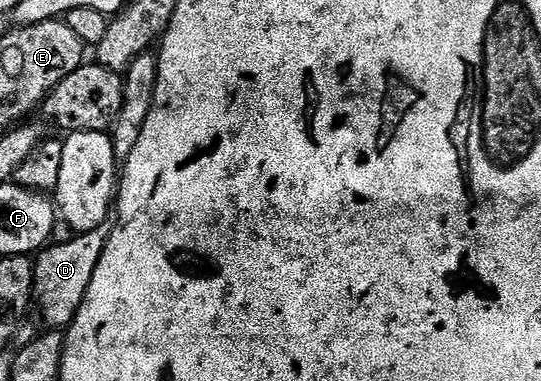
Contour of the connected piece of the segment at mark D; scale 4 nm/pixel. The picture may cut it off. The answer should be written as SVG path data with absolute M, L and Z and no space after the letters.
M103 222L88 233L75 235L68 242L49 245L35 255L36 287L34 289L34 306L40 309L40 318L48 328L66 328L74 320L78 308L88 297L90 280L94 268L108 243L113 223Z

